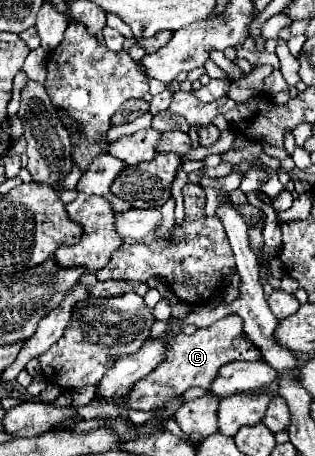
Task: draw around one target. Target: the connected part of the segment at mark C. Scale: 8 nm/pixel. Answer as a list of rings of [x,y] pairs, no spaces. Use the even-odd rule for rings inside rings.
[[[229,315],[229,317],[213,323],[211,327],[197,329],[195,335],[179,333],[169,341],[165,361],[159,363],[145,379],[141,379],[133,385],[133,389],[129,393],[129,405],[133,409],[155,413],[161,407],[165,407],[165,403],[183,395],[191,387],[201,387],[201,389],[209,391],[209,387],[213,385],[213,379],[217,377],[217,371],[223,365],[239,361],[239,359],[245,359],[245,361],[261,359],[261,351],[255,347],[255,343],[243,331],[239,315]]]

